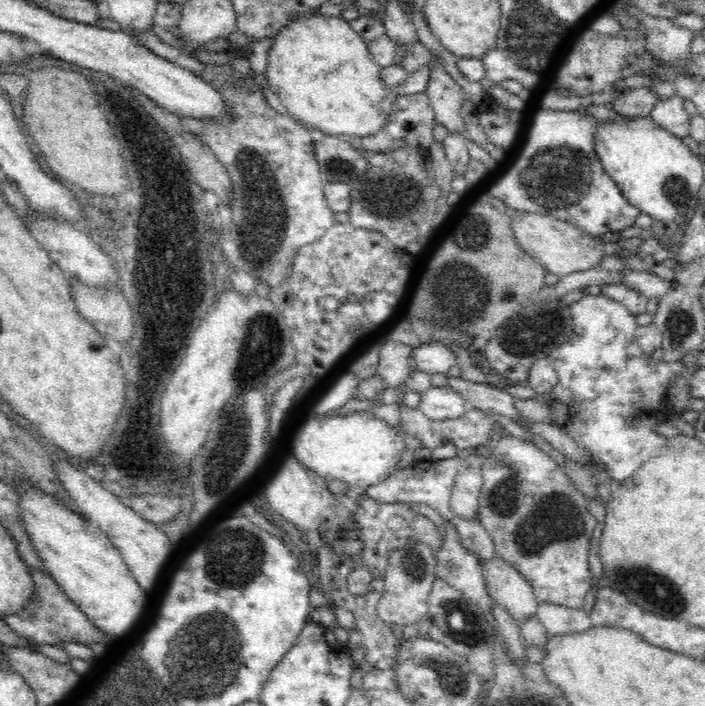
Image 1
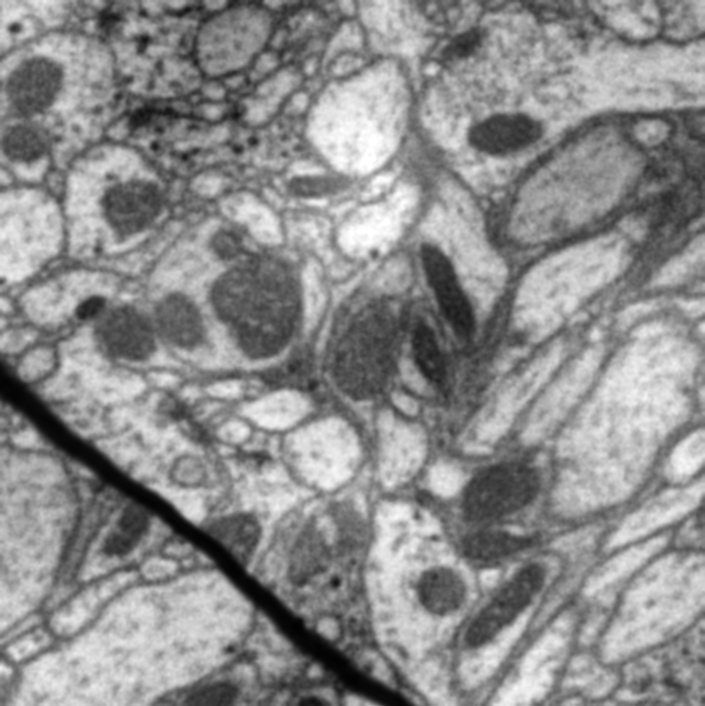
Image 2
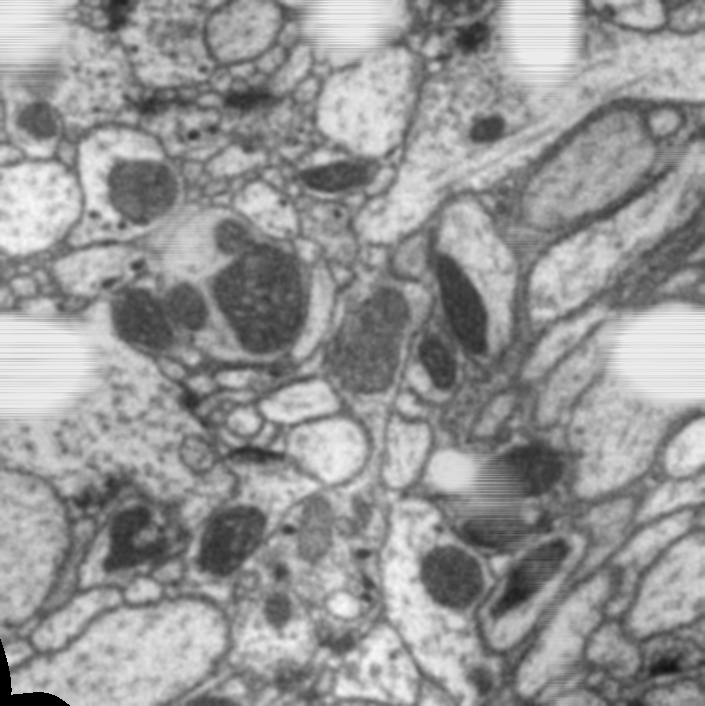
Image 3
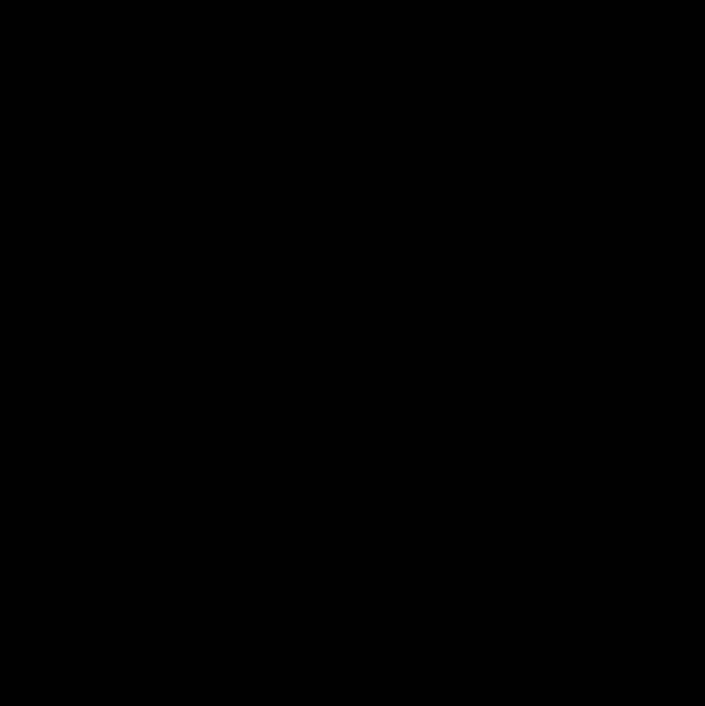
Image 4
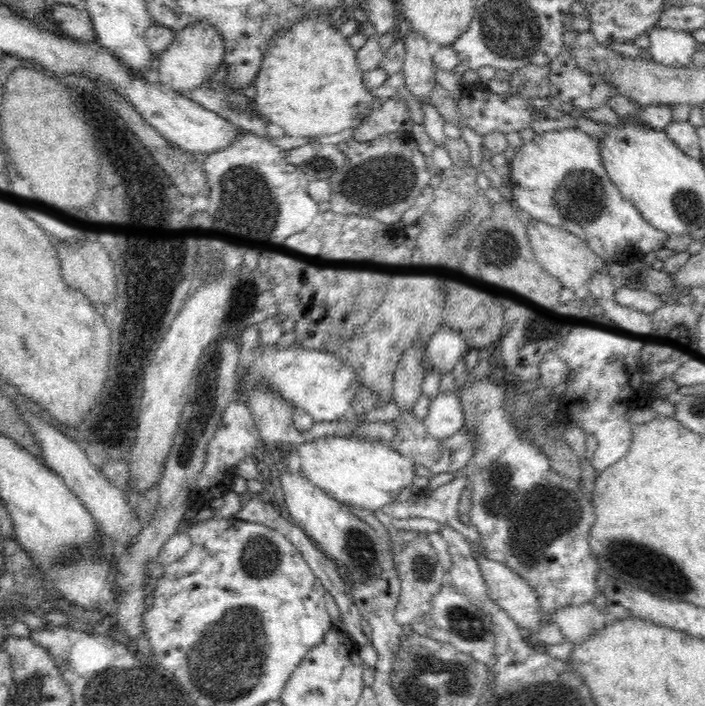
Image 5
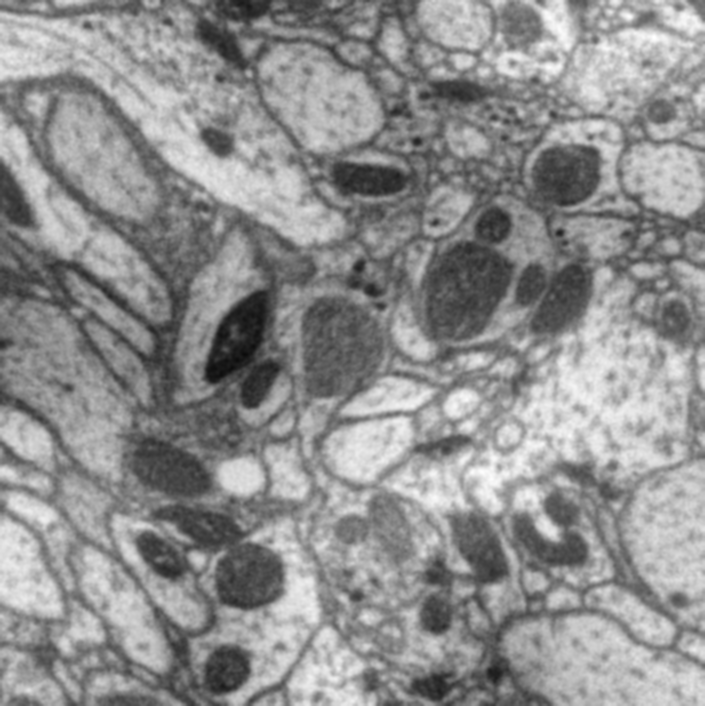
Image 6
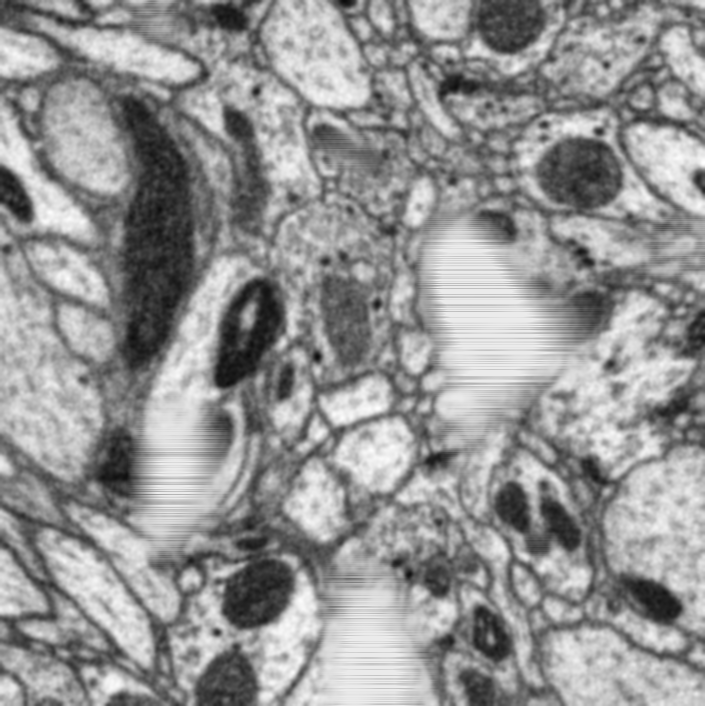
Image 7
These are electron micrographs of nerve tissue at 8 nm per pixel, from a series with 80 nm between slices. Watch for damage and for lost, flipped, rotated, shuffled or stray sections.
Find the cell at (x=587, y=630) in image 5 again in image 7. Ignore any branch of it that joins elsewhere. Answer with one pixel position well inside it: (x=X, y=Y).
(x=557, y=610)

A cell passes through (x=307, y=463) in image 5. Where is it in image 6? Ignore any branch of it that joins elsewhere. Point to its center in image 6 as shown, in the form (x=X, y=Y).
(x=363, y=450)

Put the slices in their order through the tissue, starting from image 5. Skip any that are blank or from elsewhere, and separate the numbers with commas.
5, 1, 7, 6, 3, 2

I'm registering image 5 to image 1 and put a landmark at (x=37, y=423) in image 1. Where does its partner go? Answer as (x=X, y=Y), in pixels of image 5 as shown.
(x=33, y=402)

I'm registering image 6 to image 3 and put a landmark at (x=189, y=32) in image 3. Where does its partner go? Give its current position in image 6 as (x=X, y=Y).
(x=514, y=28)

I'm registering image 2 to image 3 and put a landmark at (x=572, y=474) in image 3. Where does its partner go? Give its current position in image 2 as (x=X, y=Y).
(x=565, y=483)

